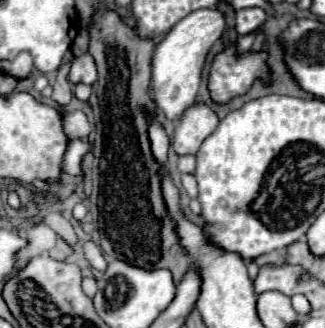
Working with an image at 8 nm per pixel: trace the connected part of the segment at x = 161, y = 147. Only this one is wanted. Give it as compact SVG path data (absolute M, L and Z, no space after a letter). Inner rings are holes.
M158 120L150 122L148 134L150 134L150 140L152 140L152 152L154 152L156 160L160 160L162 164L166 164L166 152L168 152L170 140L168 140L164 128L158 124Z

